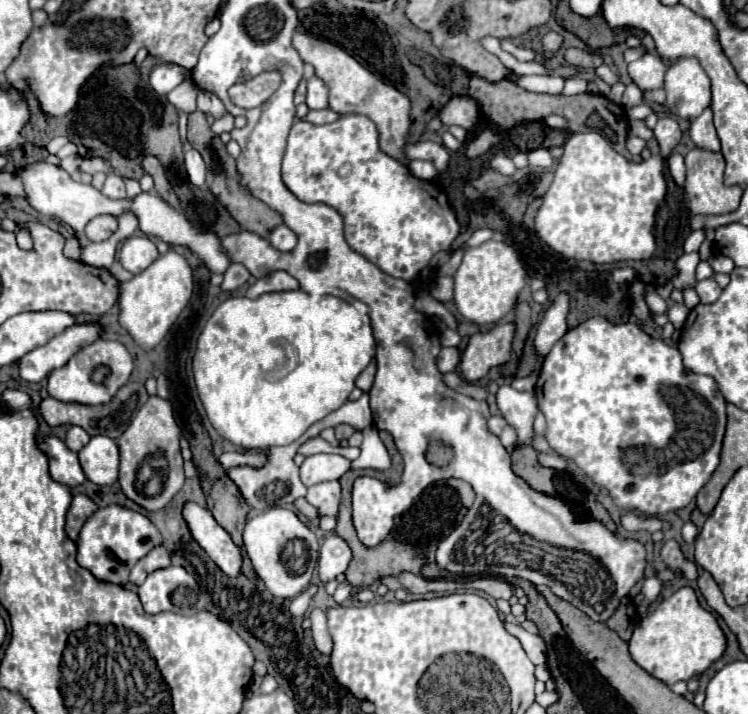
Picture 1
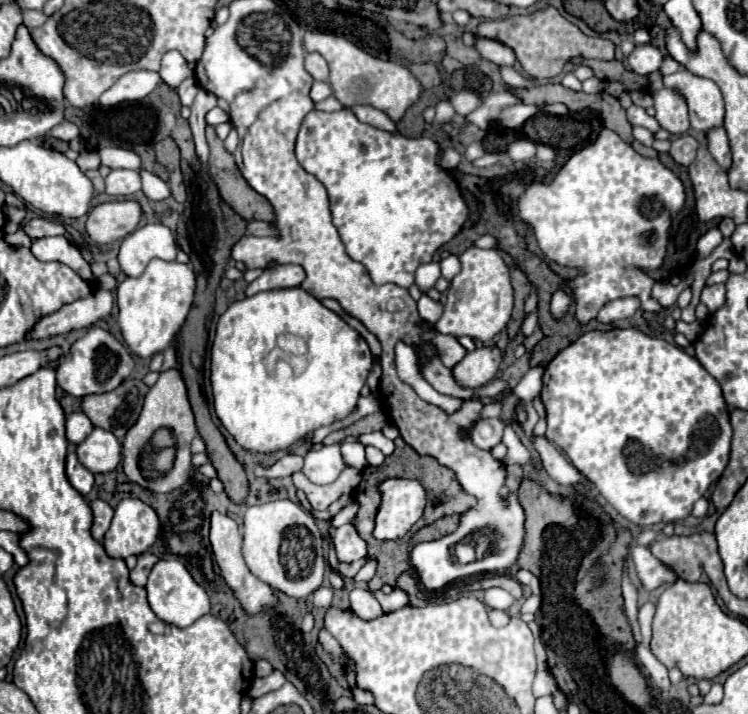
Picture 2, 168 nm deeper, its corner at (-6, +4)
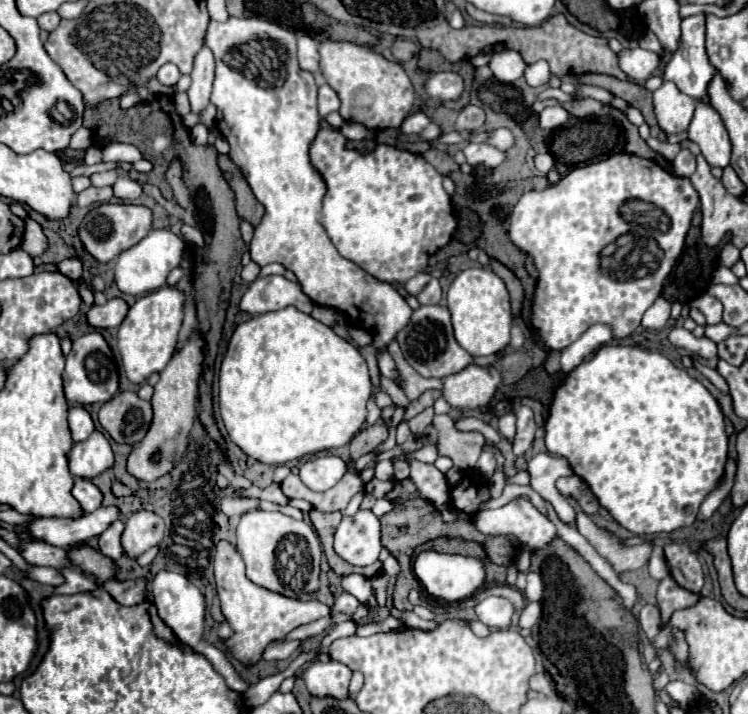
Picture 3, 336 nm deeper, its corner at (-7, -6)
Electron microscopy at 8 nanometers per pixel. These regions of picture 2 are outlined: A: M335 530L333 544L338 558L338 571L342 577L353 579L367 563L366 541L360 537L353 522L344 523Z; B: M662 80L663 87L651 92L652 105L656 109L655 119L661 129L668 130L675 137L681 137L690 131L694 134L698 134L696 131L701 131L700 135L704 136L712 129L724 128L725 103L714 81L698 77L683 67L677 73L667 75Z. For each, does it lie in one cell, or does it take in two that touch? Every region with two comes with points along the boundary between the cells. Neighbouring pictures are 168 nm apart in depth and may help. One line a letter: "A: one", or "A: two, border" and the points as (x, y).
A: two, border (366, 558), (363, 557), (349, 562), (338, 562)
B: two, border (663, 86), (673, 87), (685, 100), (691, 130)

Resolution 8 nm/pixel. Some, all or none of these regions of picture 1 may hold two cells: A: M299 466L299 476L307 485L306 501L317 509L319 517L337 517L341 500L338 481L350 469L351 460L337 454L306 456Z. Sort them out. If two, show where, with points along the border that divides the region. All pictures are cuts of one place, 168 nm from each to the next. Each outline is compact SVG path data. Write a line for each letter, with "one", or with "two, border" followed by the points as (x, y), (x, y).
A: two, border (337, 480), (324, 480), (307, 487)

